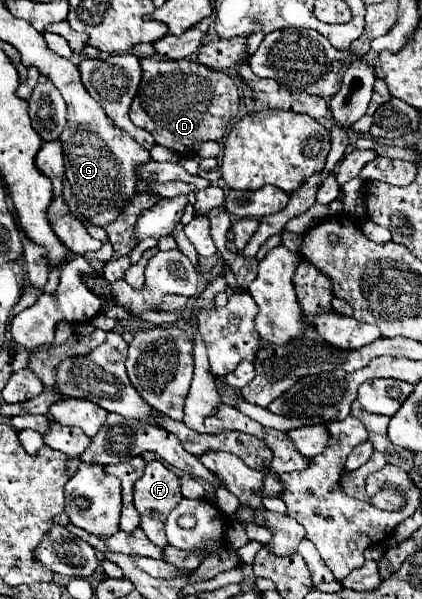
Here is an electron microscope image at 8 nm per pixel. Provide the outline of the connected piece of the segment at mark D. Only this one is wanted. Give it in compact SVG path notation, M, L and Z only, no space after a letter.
M144 57L140 63L144 75L138 95L132 101L130 119L154 135L158 145L190 157L198 153L204 141L220 141L226 135L226 129L240 107L238 87L232 77L222 71L210 71L194 59L166 61L158 57Z

